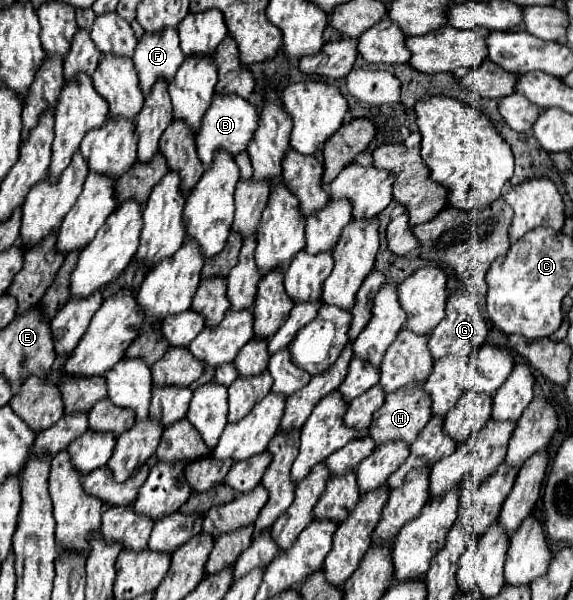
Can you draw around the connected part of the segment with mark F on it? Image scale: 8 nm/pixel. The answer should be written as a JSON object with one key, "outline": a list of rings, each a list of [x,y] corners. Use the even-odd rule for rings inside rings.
{"outline":[[[168,27],[168,31],[156,31],[156,35],[144,33],[136,45],[132,59],[144,93],[150,93],[152,85],[160,77],[172,79],[184,61],[176,29]]]}

